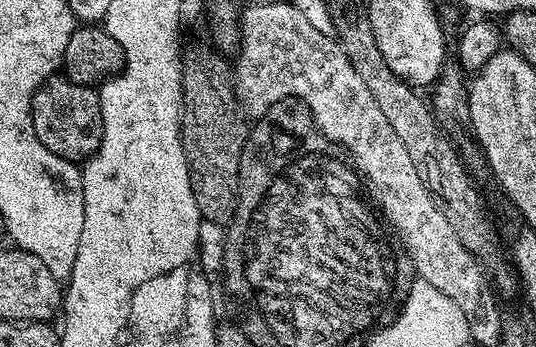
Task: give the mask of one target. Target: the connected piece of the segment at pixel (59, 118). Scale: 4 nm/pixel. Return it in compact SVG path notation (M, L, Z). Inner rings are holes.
M52 76L31 96L31 115L37 140L57 156L76 164L86 163L99 151L103 121L98 89L73 83L64 76Z

